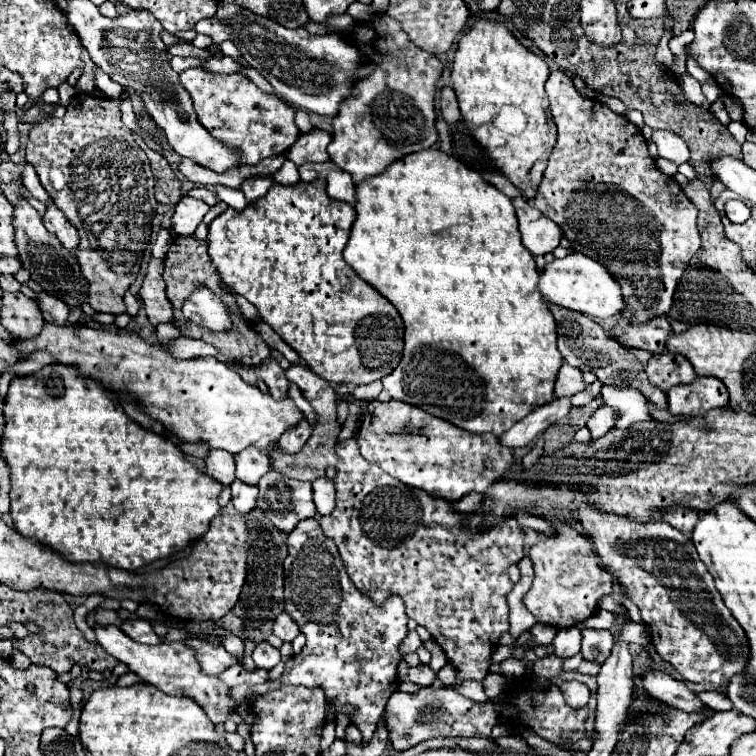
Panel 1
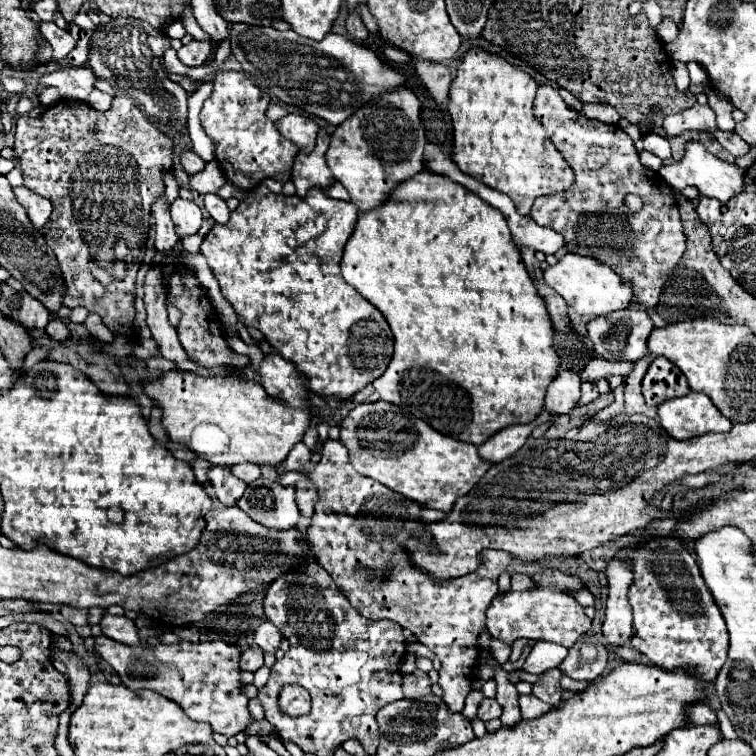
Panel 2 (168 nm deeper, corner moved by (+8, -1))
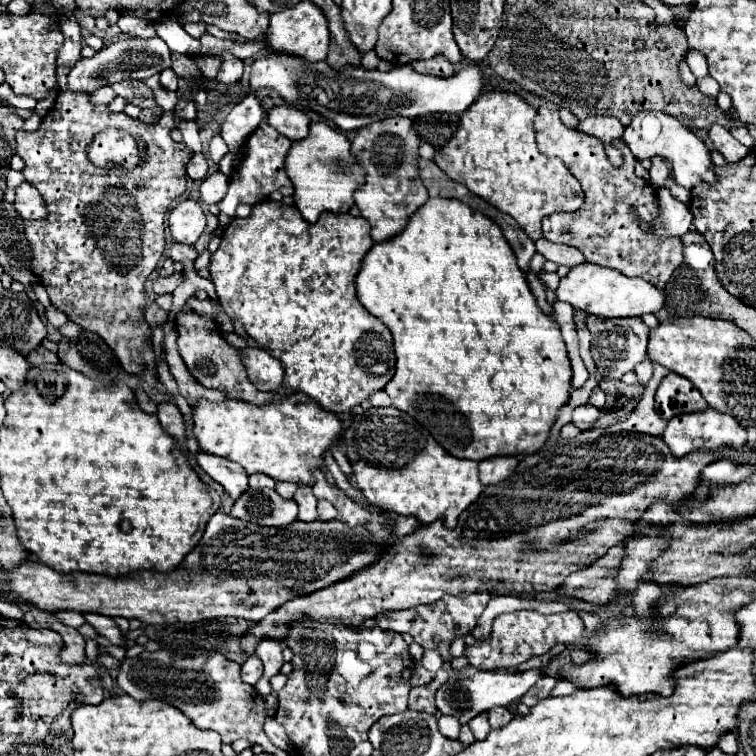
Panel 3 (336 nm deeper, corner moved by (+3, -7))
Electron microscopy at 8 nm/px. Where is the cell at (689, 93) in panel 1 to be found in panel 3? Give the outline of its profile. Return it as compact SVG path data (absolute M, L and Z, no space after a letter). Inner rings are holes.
M714 124L710 128L710 140L714 144L714 148L726 158L726 162L736 162L742 160L748 154L748 148L742 146L724 126Z

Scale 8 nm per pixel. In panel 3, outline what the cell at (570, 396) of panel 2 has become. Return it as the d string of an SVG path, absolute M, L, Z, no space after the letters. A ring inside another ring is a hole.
M586 404L586 406L578 406L572 414L572 424L576 424L580 430L590 430L594 428L594 422L598 420L600 416L600 410Z

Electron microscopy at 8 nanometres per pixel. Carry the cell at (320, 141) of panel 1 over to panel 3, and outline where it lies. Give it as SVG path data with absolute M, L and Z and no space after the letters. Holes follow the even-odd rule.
M278 104L268 112L268 124L290 140L302 140L308 134L310 120L302 110L290 104Z

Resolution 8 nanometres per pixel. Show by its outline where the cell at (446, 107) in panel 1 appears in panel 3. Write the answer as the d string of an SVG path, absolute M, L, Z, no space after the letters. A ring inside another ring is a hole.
M434 56L430 60L416 60L412 62L412 68L420 74L434 74L434 76L452 76L454 66L444 56Z

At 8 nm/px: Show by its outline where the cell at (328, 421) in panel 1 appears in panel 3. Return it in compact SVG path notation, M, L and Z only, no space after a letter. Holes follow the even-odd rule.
M244 348L240 350L242 362L246 364L246 374L250 376L250 382L262 390L262 392L276 392L284 378L284 368L278 364L276 358L272 358L266 350L260 348Z

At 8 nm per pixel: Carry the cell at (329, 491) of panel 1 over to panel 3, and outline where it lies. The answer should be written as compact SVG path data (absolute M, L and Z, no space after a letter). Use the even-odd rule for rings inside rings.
M300 486L294 494L294 500L298 504L298 520L304 520L304 522L318 520L318 510L316 510L318 500L312 494L310 486Z

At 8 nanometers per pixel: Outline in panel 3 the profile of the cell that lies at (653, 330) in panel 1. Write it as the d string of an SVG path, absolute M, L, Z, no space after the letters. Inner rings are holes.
M586 316L586 320L592 322L592 342L590 352L594 358L594 364L602 376L608 378L622 378L628 370L634 370L638 362L646 358L646 344L648 344L648 326L642 322L642 318L618 318L618 320L606 320L596 316Z

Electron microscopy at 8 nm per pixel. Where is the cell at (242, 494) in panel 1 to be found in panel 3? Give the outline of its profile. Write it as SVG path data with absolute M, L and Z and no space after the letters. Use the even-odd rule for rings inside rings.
M198 452L196 460L210 478L224 486L232 500L236 500L248 488L248 474L244 472L244 468L238 468L238 464L222 460L220 456L210 456L206 452Z

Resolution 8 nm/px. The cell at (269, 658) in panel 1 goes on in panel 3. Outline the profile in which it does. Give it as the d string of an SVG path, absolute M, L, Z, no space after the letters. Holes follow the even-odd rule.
M254 654L254 656L250 656L244 664L242 664L242 680L246 682L246 684L256 684L258 680L260 680L260 676L262 676L262 662L258 660L258 656Z

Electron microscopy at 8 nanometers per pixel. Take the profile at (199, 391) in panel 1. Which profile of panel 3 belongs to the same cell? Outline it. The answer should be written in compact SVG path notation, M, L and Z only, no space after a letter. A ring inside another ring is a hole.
M302 392L287 399L290 402L274 400L260 408L240 400L224 400L218 404L200 400L194 408L194 436L200 450L238 462L248 474L264 472L276 482L286 480L314 486L312 470L324 468L322 454L340 442L342 422L334 412L324 410Z

